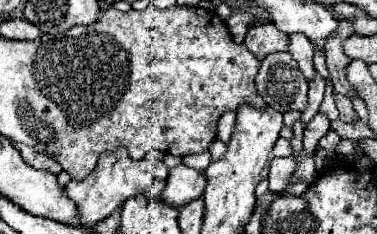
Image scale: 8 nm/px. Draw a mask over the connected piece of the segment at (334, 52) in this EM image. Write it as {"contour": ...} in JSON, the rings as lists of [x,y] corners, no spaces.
{"contour":[[[340,21],[340,31],[336,31],[336,35],[332,39],[328,39],[328,47],[326,47],[326,65],[330,71],[330,79],[334,83],[334,91],[346,97],[360,97],[360,93],[356,91],[356,87],[352,87],[346,79],[346,69],[350,59],[344,55],[344,39],[348,39],[352,35],[352,25]]]}

